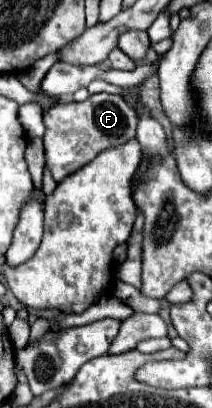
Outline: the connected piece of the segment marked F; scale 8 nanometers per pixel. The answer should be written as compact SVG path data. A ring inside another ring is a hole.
M94 94L84 102L66 102L56 104L52 110L44 114L46 134L44 134L44 154L46 164L56 182L76 172L90 160L94 160L100 152L126 144L136 136L138 112L130 108L122 96L118 94Z

